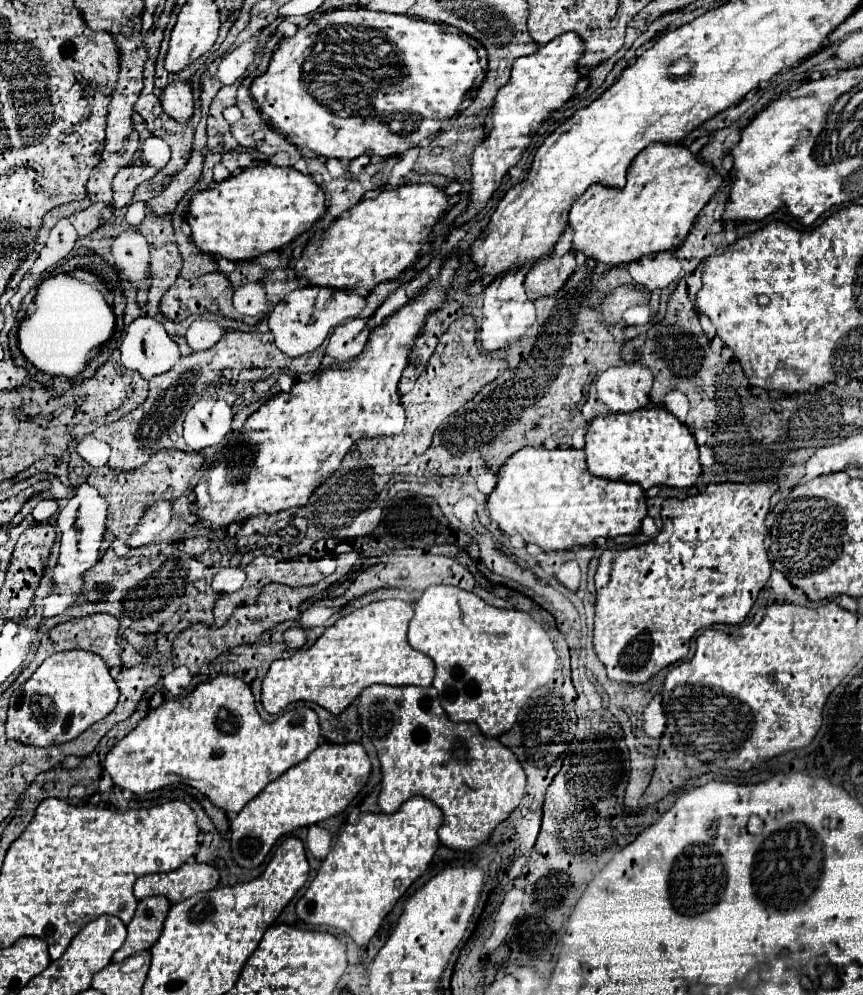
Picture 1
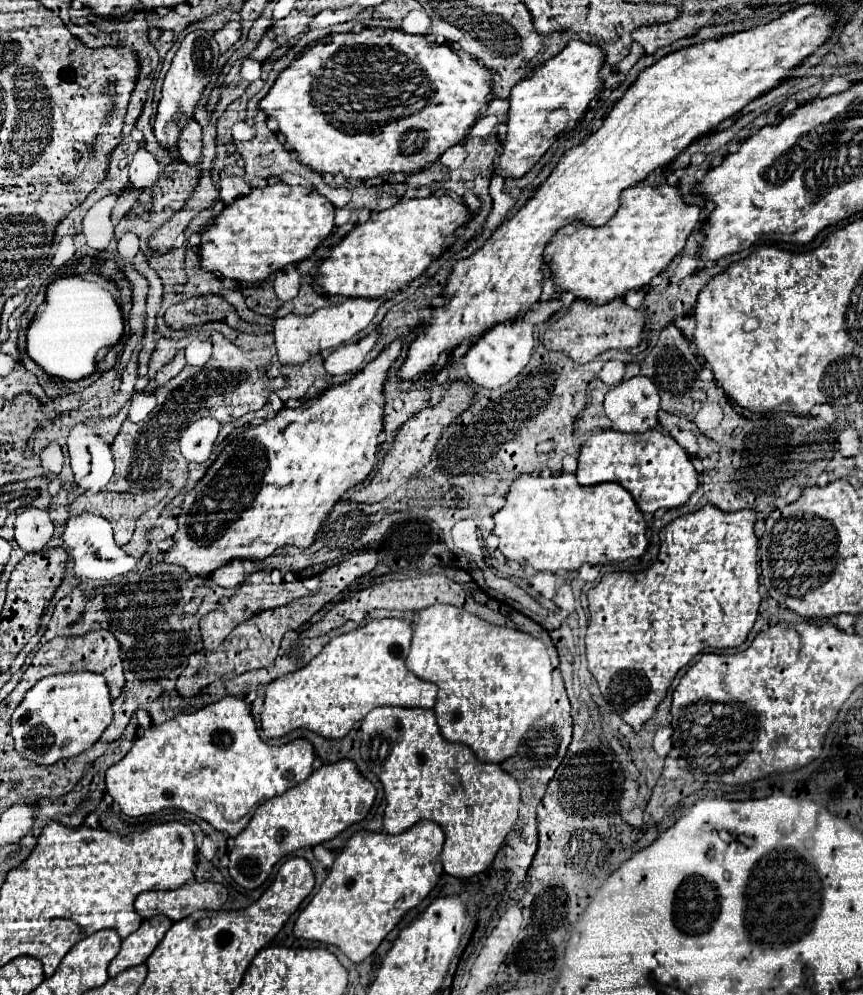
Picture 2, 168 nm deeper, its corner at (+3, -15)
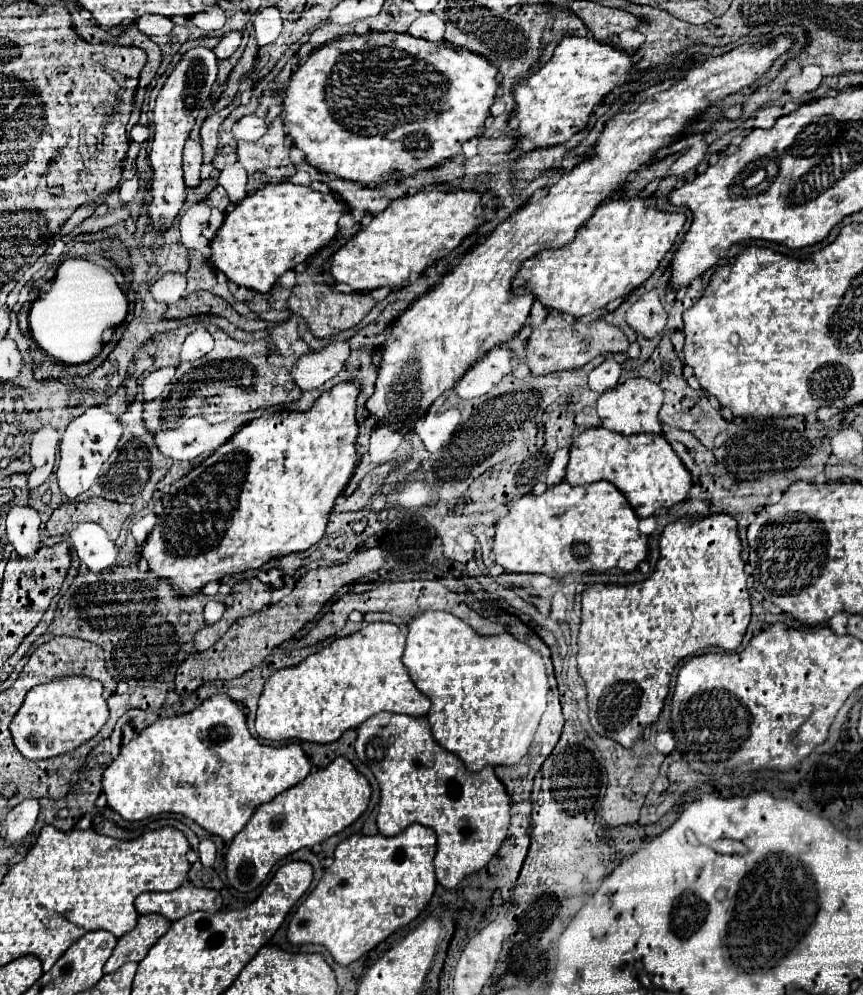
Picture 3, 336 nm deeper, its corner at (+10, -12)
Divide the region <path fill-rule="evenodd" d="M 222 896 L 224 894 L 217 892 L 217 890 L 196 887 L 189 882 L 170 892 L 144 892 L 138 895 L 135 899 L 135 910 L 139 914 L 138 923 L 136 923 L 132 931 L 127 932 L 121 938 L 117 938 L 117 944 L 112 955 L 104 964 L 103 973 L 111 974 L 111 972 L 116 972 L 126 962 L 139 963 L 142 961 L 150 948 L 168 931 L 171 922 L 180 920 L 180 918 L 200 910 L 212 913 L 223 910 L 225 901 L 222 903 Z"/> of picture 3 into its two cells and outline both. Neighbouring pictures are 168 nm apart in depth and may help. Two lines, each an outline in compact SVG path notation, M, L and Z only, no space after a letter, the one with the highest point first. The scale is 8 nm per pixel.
M184 883L170 892L144 892L135 899L135 910L139 915L161 914L174 922L196 911L219 912L223 910L224 894L207 887L196 887Z
M161 914L139 915L138 923L132 931L117 938L112 955L104 964L103 973L116 972L126 962L142 961L168 928L170 928L170 920Z

